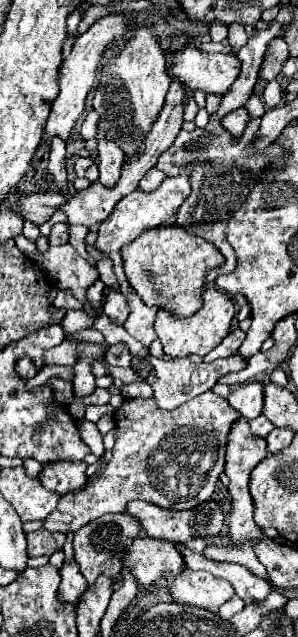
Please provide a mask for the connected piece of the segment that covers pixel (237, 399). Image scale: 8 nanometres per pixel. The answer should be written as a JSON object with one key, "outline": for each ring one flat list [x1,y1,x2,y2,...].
{"outline":[[247,382,231,390,227,396,227,402,231,408,235,408,243,418,253,420,263,410,263,384,259,382]]}

